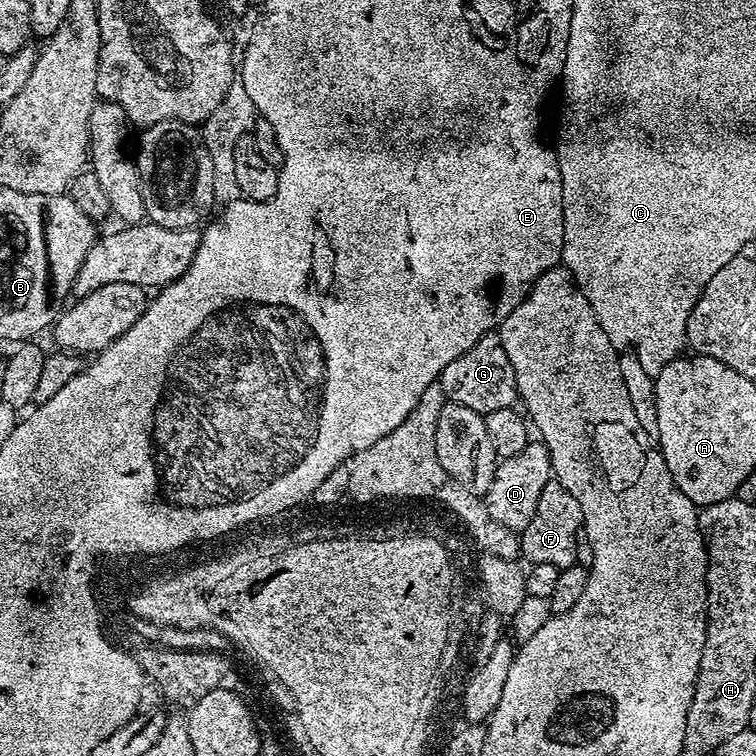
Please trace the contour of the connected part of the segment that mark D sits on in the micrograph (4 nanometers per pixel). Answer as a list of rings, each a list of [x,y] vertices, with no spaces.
[[[530,442],[518,454],[503,457],[496,465],[496,473],[487,493],[482,497],[485,510],[490,520],[500,522],[503,526],[517,534],[530,526],[530,518],[534,518],[534,510],[538,507],[538,494],[542,494],[542,486],[553,479],[552,459],[543,442]]]

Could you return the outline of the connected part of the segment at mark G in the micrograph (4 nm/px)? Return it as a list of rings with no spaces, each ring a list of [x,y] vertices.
[[[495,331],[478,338],[466,354],[458,354],[458,358],[442,370],[438,383],[449,401],[461,403],[480,413],[511,408],[518,400],[514,366],[510,366],[510,358],[506,358],[506,350]]]

